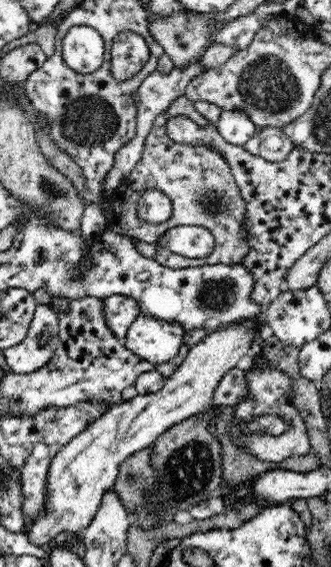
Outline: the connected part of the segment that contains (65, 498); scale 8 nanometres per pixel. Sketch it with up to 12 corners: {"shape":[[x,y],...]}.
{"shape":[[236,321],[189,348],[155,393],[112,405],[54,456],[47,548],[84,530],[119,464],[208,413],[218,382],[261,340]]}

